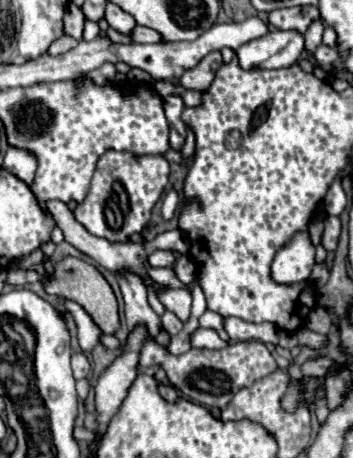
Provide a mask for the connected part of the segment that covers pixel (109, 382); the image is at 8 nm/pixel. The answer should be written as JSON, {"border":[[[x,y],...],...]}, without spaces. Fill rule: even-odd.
{"border":[[[136,328],[134,332],[130,332],[128,344],[122,348],[122,356],[116,358],[112,366],[106,368],[98,378],[96,410],[98,410],[98,422],[102,432],[106,430],[108,420],[118,412],[122,400],[128,394],[128,388],[138,376],[138,354],[144,338],[146,338],[144,328]]]}

